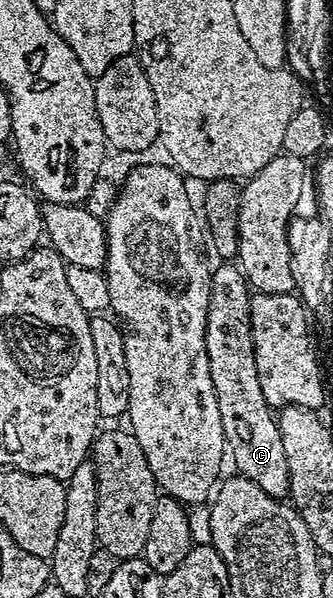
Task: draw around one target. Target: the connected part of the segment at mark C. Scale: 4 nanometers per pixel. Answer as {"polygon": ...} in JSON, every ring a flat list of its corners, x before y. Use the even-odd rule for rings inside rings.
{"polygon":[[230,262,220,265,214,269,209,296,205,348,212,384,216,388,216,400,220,404,226,445,232,451,232,458,234,454,234,466,238,469,235,471,241,477,264,488,268,496,285,499,290,492,288,455,284,452,275,407,270,406,264,396,256,368,250,314,252,292,245,274,237,265]]}

